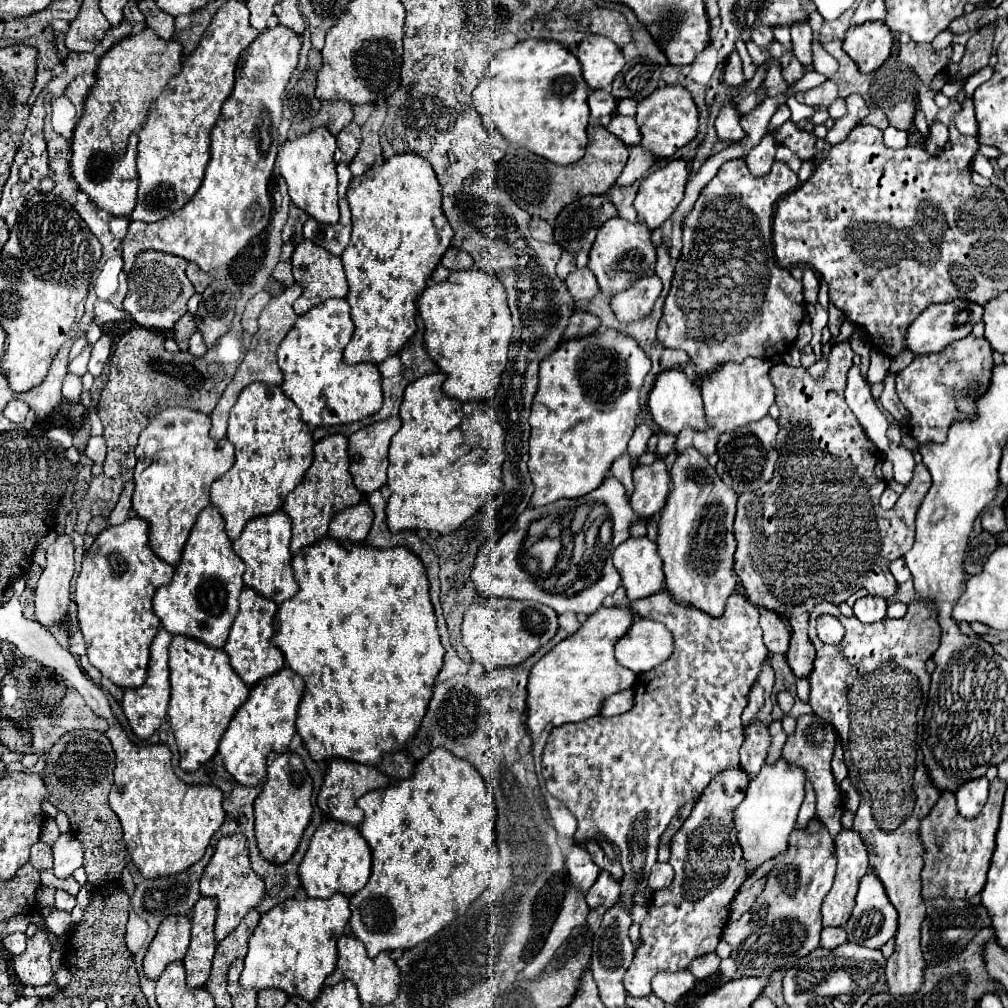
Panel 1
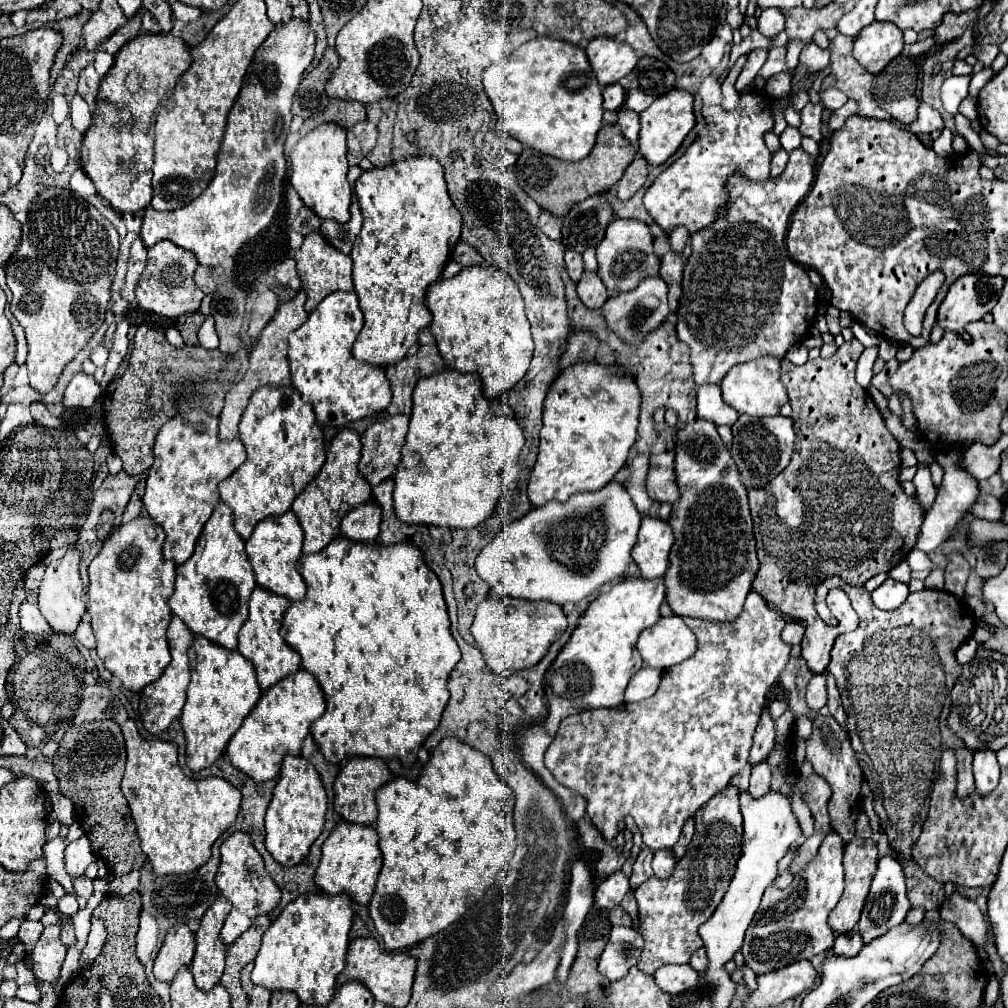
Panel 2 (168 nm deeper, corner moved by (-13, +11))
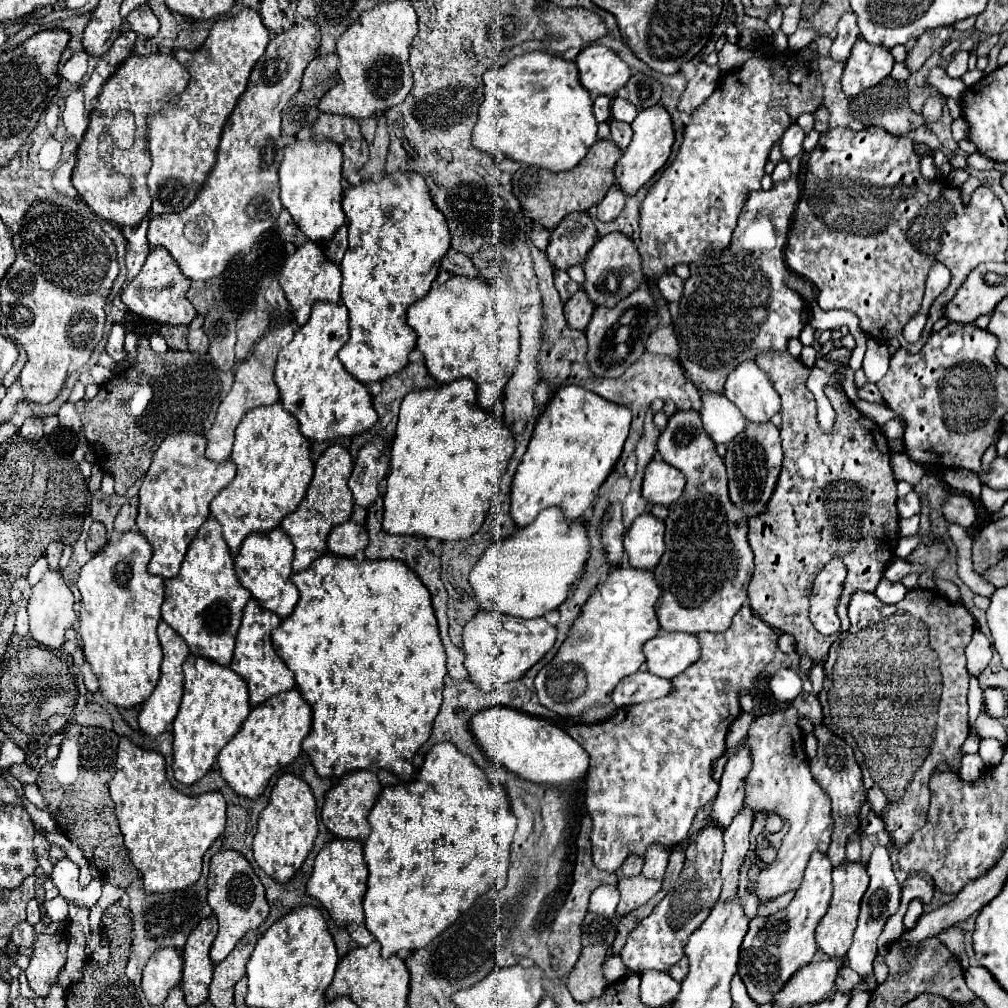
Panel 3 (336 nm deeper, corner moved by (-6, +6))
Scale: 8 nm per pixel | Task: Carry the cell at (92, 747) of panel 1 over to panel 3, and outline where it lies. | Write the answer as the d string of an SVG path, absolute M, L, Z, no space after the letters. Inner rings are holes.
M72 723L64 731L58 757L42 767L36 785L46 797L50 805L48 811L56 825L60 825L58 829L82 849L88 863L106 883L126 889L138 877L138 869L128 857L128 849L114 815L114 801L108 791L108 783L116 771L116 751L118 735L114 731Z

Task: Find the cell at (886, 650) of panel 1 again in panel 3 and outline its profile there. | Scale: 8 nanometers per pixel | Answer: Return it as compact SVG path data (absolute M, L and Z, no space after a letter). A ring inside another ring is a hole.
M912 589L896 605L882 605L874 593L854 591L848 603L850 629L838 635L824 663L824 689L818 695L824 725L852 745L864 775L868 803L884 821L896 849L906 845L926 821L930 773L918 773L926 759L948 757L950 771L958 775L962 745L968 739L968 671L964 649L974 633L974 617L964 605L950 603L936 591Z

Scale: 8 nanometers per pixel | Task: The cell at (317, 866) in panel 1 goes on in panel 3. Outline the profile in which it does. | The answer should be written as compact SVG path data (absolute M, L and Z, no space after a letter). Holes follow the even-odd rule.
M332 839L316 855L314 871L306 883L306 891L310 897L316 897L330 911L332 919L338 925L362 923L364 921L362 901L366 895L366 881L368 881L368 867L364 861L362 843L354 839Z

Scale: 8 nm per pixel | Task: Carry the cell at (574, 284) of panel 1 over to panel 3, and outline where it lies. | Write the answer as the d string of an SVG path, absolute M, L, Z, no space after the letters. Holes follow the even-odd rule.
M580 289L576 291L564 305L564 315L570 327L574 329L584 329L592 317L594 303L590 303L590 297Z

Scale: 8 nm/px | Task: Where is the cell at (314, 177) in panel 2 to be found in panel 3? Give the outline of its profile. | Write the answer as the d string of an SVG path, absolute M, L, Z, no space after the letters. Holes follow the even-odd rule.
M324 139L322 143L294 141L284 147L284 159L280 165L280 201L290 211L292 221L312 241L330 239L346 215L342 211L342 151L340 145Z

